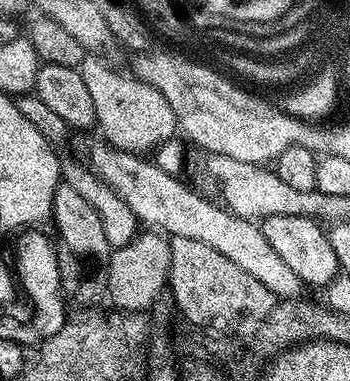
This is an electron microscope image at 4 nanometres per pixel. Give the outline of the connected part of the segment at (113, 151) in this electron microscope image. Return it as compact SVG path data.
M102 138L96 140L90 148L88 167L109 188L116 190L124 202L128 202L128 208L143 225L153 226L170 238L193 238L195 242L204 242L204 246L212 246L212 250L220 250L220 254L224 254L228 262L236 262L244 274L252 274L252 278L264 282L275 298L293 300L303 295L301 278L280 259L276 250L272 250L268 238L264 238L261 227L255 221L240 218L221 203L213 204L208 197L193 192L177 175L165 173L153 159L114 148Z

